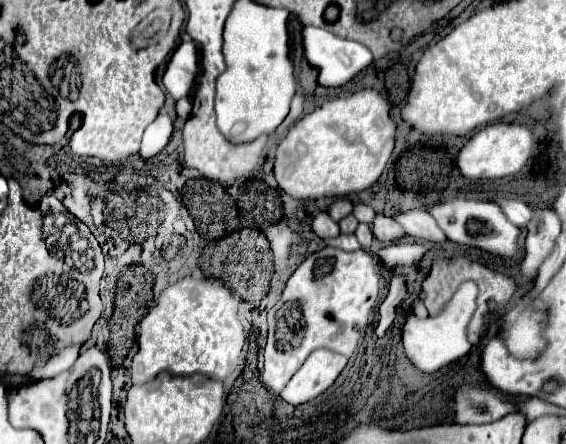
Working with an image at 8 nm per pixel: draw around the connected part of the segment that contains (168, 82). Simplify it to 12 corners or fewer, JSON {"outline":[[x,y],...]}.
{"outline":[[181,42],[165,68],[163,86],[185,98],[185,78],[197,72],[195,44]]}

